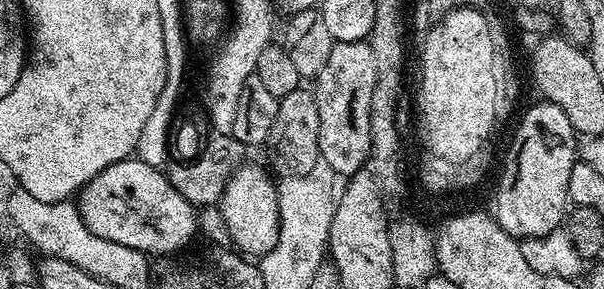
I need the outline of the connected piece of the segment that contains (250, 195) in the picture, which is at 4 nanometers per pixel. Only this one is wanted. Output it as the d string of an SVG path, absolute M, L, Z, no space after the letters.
M250 162L244 163L230 177L219 203L225 224L228 226L230 243L242 254L251 258L260 258L269 251L273 251L278 243L279 220L277 187L272 175L262 166Z

